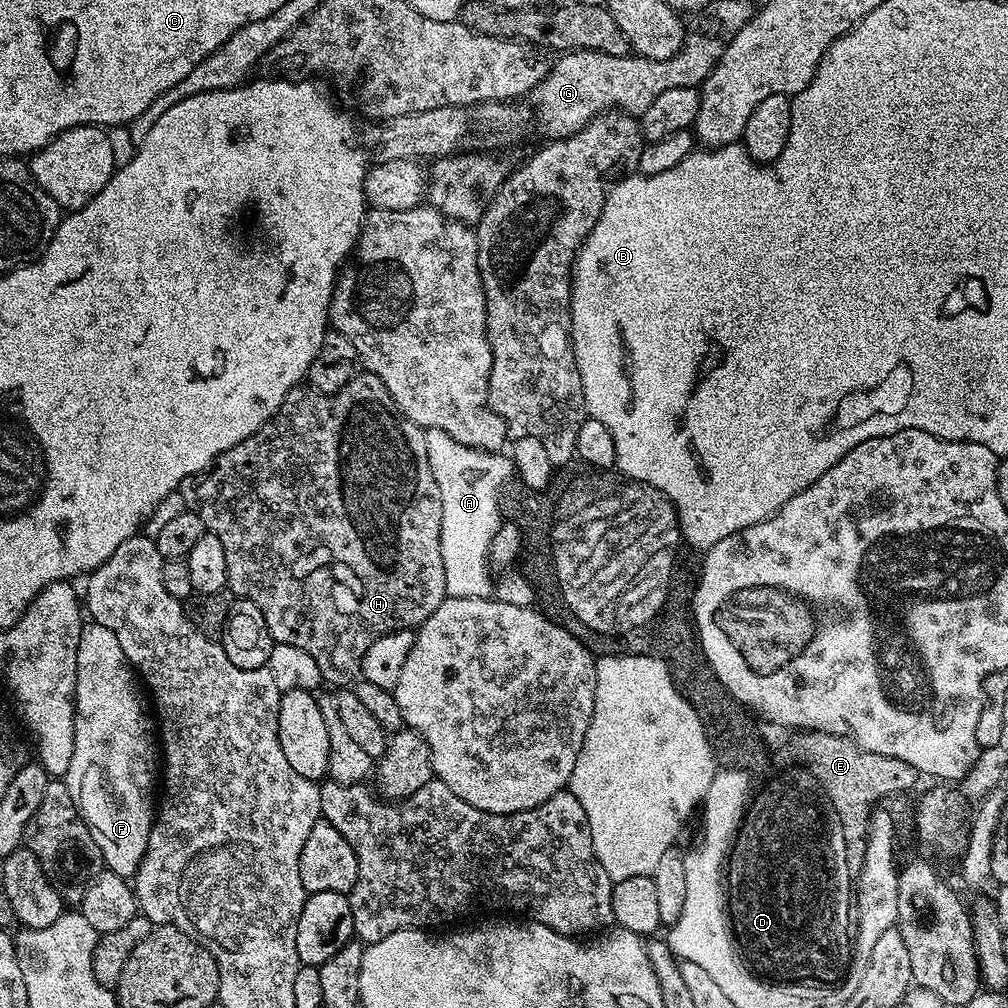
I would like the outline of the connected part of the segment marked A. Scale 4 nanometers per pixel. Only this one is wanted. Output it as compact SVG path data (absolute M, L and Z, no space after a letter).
M437 428L425 431L426 454L430 458L430 470L438 490L442 494L442 530L440 531L440 549L442 566L446 566L446 590L454 598L491 597L494 592L493 579L490 580L490 561L488 551L494 534L502 523L500 515L500 490L509 483L514 472L511 455L497 452L484 452L481 448L471 448Z

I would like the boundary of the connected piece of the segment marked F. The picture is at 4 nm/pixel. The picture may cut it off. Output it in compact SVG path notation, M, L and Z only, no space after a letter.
M95 622L85 623L78 642L74 758L70 758L66 783L76 809L88 823L94 842L102 854L104 868L125 878L135 877L142 862L142 854L146 854L154 819L154 793L158 788L157 781L156 784L152 781L152 775L158 772L158 736L154 731L153 713L146 700L144 705L140 688L142 692L141 681L128 663L126 654L122 654L118 638L114 638L106 626Z

